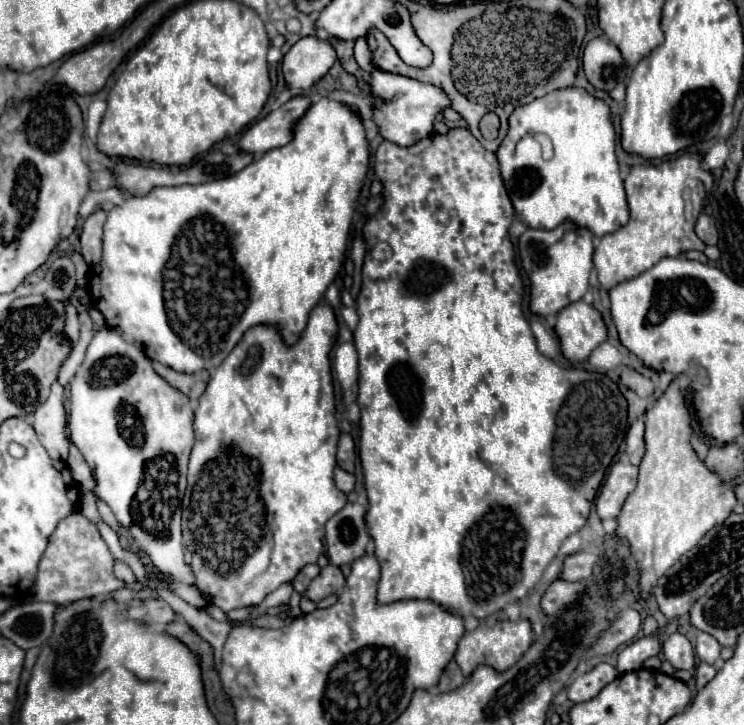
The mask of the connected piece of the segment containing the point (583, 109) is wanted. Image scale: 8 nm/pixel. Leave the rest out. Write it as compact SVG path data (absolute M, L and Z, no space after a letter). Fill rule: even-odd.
M562 88L516 108L508 122L508 134L496 156L520 220L542 230L572 220L596 236L616 232L628 222L630 210L616 160L616 130L610 106L602 98L588 94L584 88ZM540 136L550 140L550 150L540 150ZM530 140L536 142L528 150L518 150L522 142Z

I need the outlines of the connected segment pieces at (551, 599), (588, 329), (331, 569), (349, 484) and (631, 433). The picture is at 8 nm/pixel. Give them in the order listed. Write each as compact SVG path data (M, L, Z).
M554 580L544 592L540 606L546 614L560 614L568 604L574 604L582 592L584 592L584 586L580 582Z
M578 300L558 312L556 334L560 338L562 354L570 362L584 362L590 352L606 342L606 324L602 314L584 300Z
M328 564L326 568L320 570L320 574L308 586L306 598L310 598L312 602L318 602L330 594L338 594L344 588L344 584L346 584L346 578L342 570L334 564Z
M336 468L334 482L336 482L336 486L338 486L344 494L348 494L348 492L352 492L352 490L354 490L354 482L356 482L356 478L354 478L354 474L344 472L342 468Z
M636 420L630 424L630 430L626 434L626 455L634 466L640 464L644 456L644 422Z

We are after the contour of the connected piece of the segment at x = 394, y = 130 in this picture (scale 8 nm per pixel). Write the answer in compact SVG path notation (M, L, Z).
M376 70L372 74L370 86L372 86L372 94L384 100L382 108L374 108L374 122L378 124L380 134L398 146L412 146L414 142L430 136L434 118L442 114L446 108L450 108L450 98L446 96L446 92L442 92L442 88L400 74Z

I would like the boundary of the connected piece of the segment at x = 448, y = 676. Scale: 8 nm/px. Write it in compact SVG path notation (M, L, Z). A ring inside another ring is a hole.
M452 660L452 662L446 666L446 670L444 670L444 674L442 674L440 682L438 682L438 688L440 688L440 692L448 692L448 690L460 688L462 684L464 684L464 676L462 676L458 664Z

